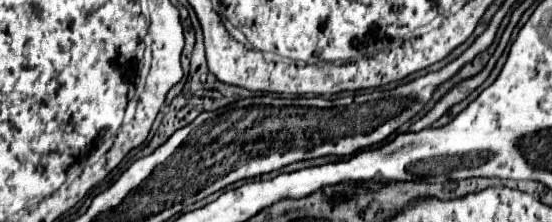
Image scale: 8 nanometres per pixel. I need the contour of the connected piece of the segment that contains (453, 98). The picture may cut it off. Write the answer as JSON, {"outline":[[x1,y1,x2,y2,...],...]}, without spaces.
{"outline":[[483,69,479,75,475,75,475,77,471,77,471,79,467,79,467,81,463,81,463,83,459,83,457,87,453,87,423,119,419,119,417,123,413,123,411,125,411,131,421,131,421,129,427,129,427,127,431,127,437,119,441,119,453,105,457,105,457,103,461,103,467,95,471,95,487,77,489,77,489,69]]}

